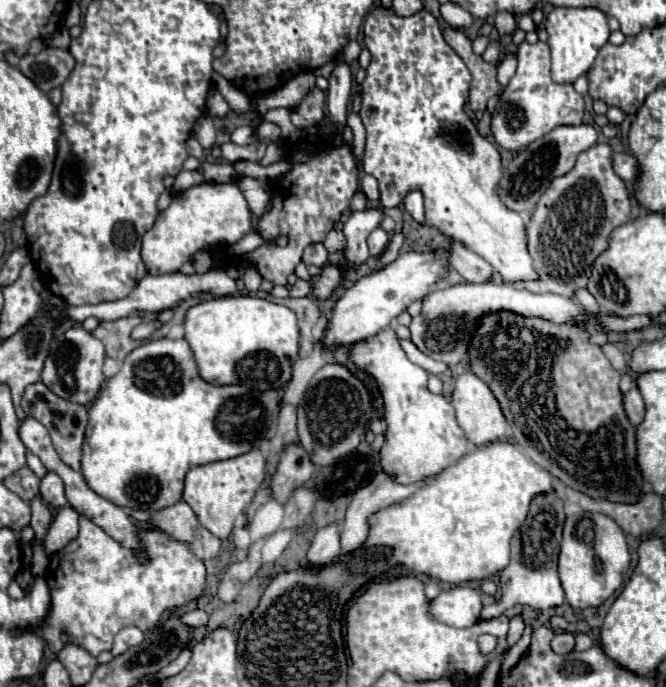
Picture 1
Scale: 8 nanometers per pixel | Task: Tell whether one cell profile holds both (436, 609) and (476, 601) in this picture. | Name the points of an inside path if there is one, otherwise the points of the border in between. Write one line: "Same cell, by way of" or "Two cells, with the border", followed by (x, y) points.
Same cell, by way of (459, 607)

